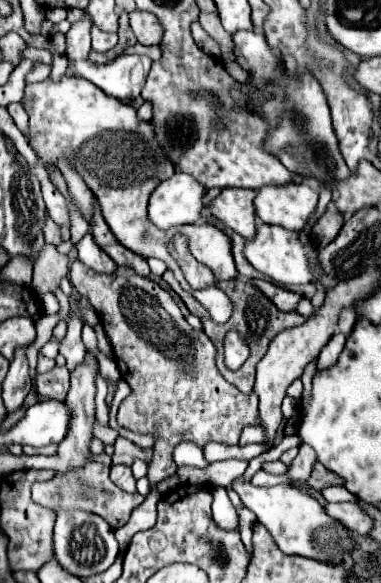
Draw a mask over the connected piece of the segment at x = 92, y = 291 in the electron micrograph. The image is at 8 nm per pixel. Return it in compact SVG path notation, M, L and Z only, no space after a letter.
M76 259L70 265L70 281L96 309L114 349L122 379L132 389L130 397L126 397L118 409L118 423L126 429L154 433L158 437L154 459L148 465L146 475L150 481L150 495L132 511L130 521L116 529L116 539L124 551L134 533L146 531L156 523L156 505L162 499L156 485L176 473L172 447L180 441L194 441L200 447L208 441L236 445L244 425L258 425L258 397L254 393L240 393L220 375L214 363L216 349L210 337L186 323L180 307L168 291L148 277L138 275L132 267L120 265L114 273L106 275L94 273Z

